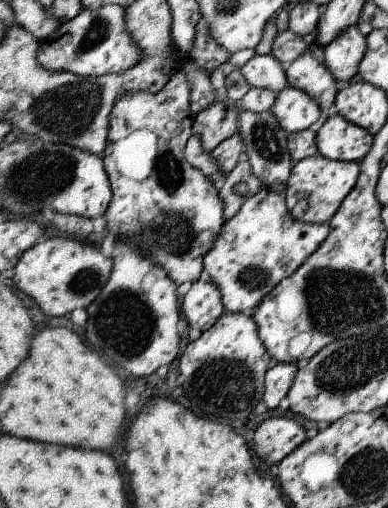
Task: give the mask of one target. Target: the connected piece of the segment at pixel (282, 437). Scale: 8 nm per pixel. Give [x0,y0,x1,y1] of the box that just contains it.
[252,417,306,465]

